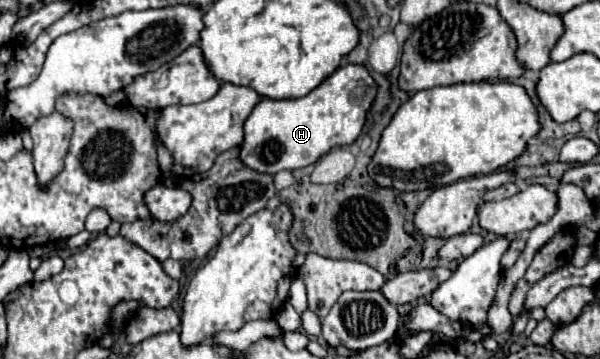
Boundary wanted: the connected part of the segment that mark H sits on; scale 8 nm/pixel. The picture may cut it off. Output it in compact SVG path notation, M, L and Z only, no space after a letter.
M346 64L334 70L320 86L302 98L262 98L244 122L244 140L238 158L246 168L262 174L310 166L328 150L348 146L358 138L374 96L376 84L368 70L364 66Z

